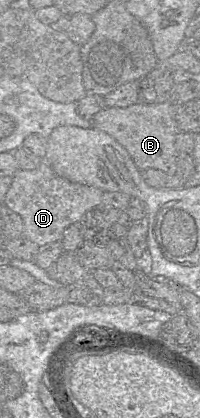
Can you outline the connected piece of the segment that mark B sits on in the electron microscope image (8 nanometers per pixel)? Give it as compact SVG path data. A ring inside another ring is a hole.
M136 102L128 107L104 107L91 119L97 128L121 144L139 170L158 169L169 175L176 174L175 140L179 133L176 107L170 102L144 104Z

